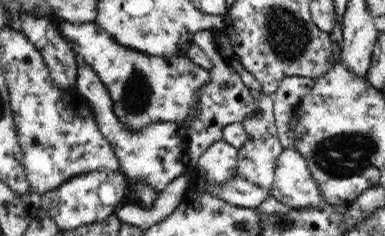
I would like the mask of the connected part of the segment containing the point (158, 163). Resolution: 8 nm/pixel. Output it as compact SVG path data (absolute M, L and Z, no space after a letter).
M76 55L75 58L77 58L77 86L75 86L75 90L88 101L99 130L109 141L118 158L119 171L130 180L130 184L144 182L159 193L169 182L179 178L181 172L189 170L190 141L183 124L157 121L143 126L138 131L127 129L127 125L121 123L121 120L115 115L113 98L111 98L109 89L105 87L105 83L101 82L97 73L81 56Z

